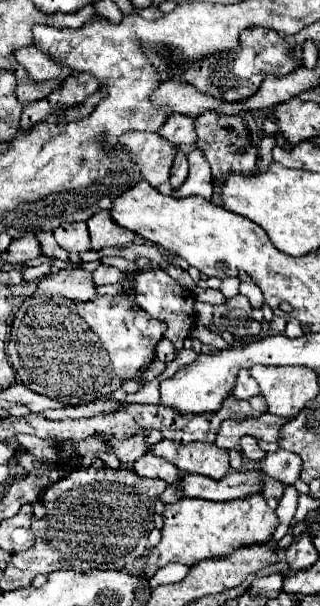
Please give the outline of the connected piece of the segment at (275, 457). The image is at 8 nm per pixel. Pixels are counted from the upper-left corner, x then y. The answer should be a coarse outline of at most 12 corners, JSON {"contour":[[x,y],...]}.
{"contour":[[290,450],[266,452],[260,470],[288,486],[302,460]]}

